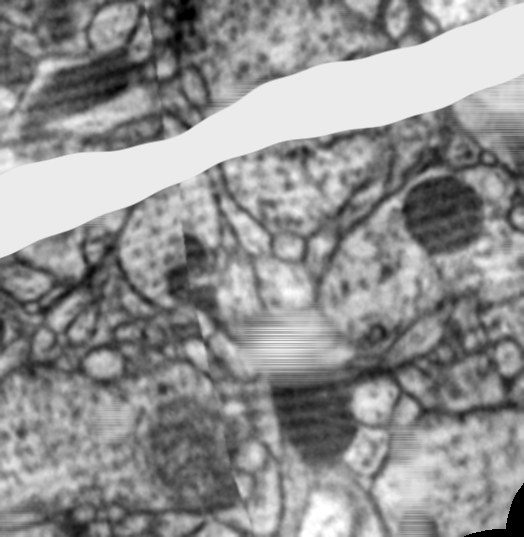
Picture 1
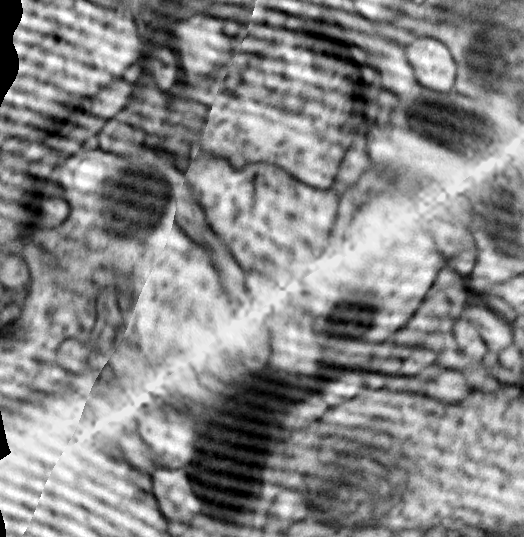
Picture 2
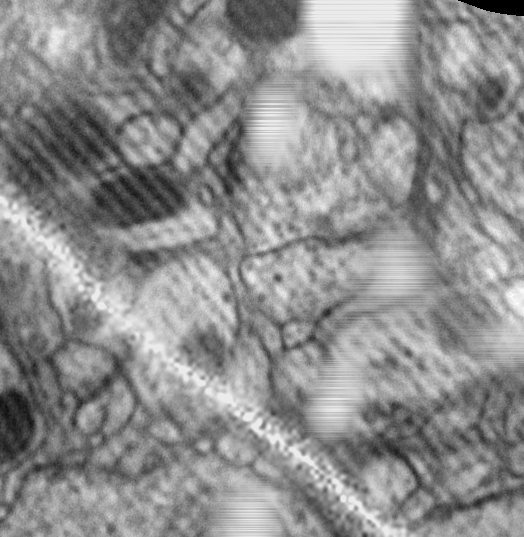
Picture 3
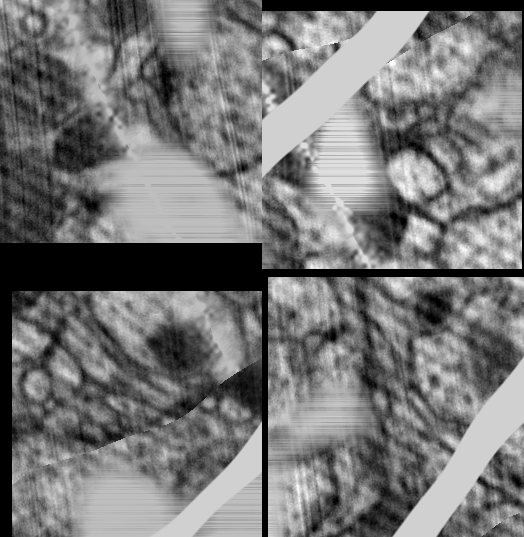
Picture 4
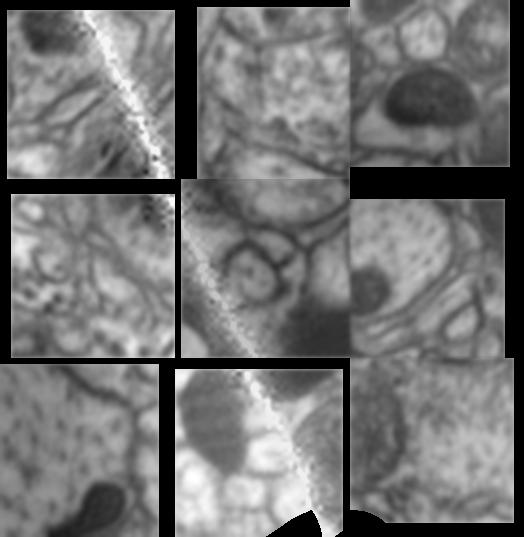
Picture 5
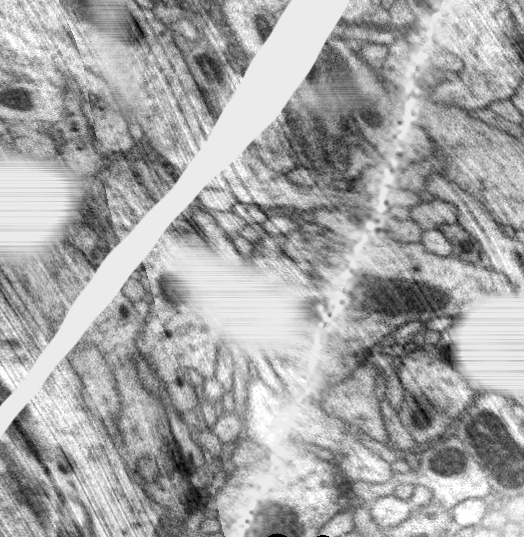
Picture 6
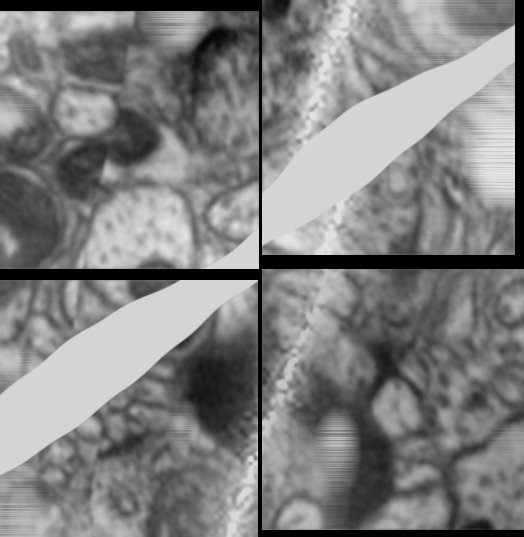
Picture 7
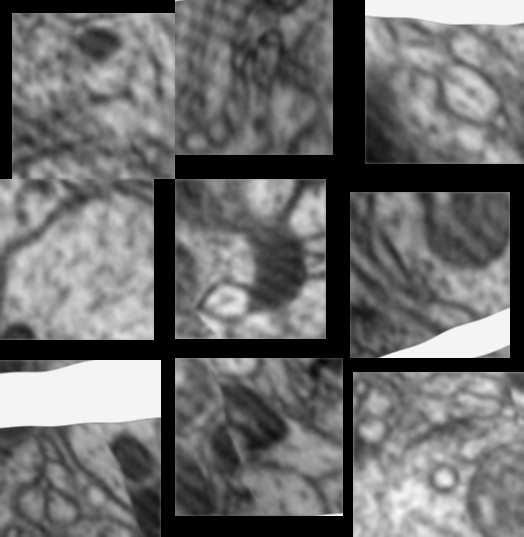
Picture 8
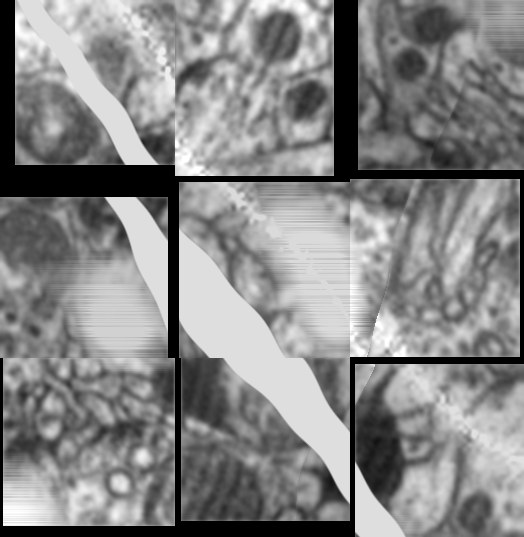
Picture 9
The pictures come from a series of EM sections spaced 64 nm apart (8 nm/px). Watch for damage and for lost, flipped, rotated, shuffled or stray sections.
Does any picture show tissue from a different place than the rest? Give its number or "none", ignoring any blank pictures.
6

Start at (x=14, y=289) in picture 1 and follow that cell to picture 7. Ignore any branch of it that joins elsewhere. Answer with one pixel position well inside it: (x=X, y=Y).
(x=7, y=359)

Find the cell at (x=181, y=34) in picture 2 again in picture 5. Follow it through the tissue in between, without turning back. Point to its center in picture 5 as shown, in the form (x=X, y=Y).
(x=230, y=64)

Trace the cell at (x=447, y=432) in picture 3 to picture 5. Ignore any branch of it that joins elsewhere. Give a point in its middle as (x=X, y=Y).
(x=121, y=289)

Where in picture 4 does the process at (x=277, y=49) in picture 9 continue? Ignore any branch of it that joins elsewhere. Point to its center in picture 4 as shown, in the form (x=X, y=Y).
(x=304, y=303)

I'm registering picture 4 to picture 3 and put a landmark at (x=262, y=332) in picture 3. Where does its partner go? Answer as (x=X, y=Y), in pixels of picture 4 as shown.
(x=239, y=316)

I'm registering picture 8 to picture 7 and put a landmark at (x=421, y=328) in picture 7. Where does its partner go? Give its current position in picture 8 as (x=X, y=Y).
(x=177, y=118)

